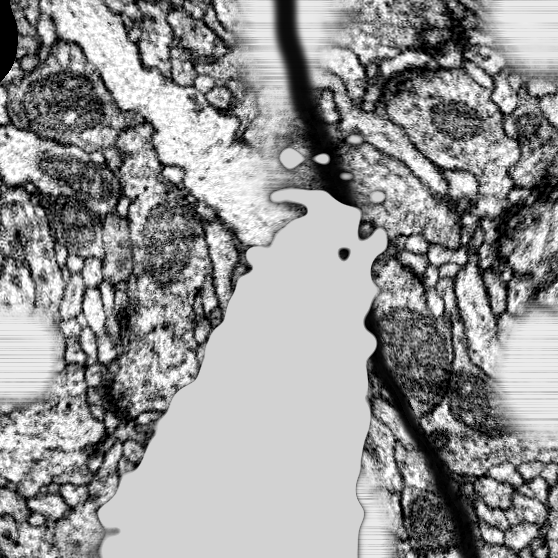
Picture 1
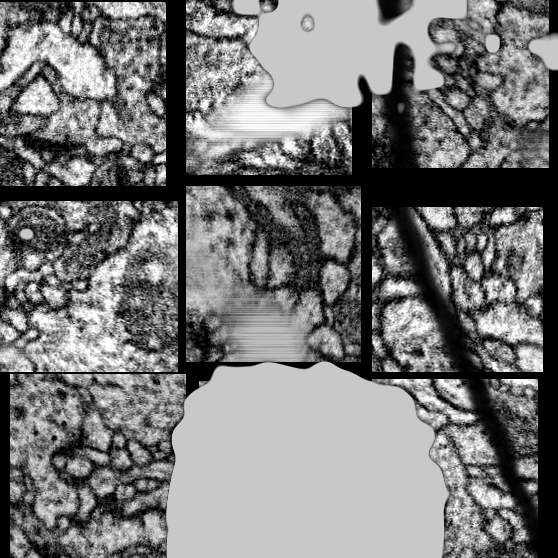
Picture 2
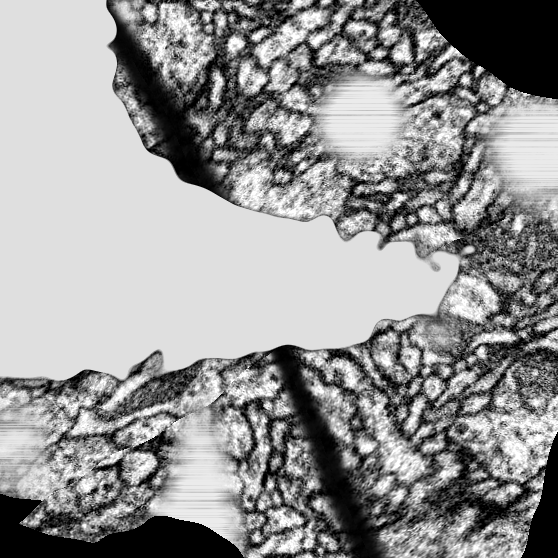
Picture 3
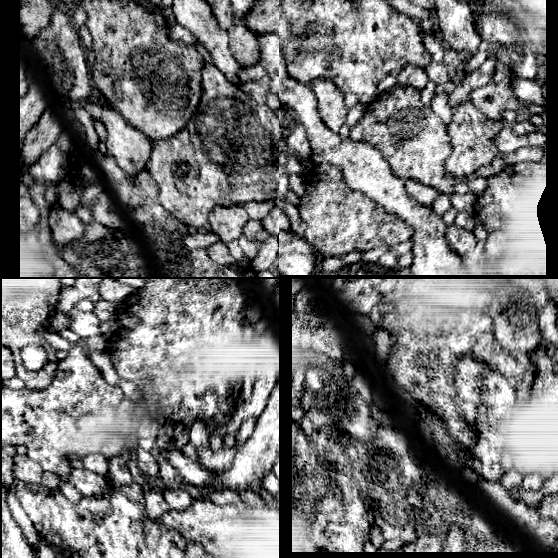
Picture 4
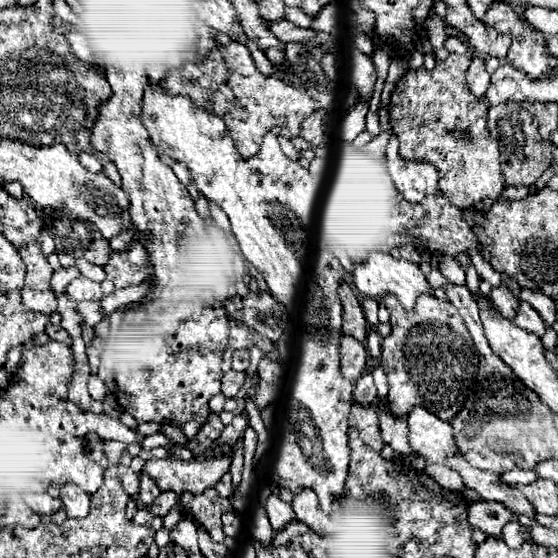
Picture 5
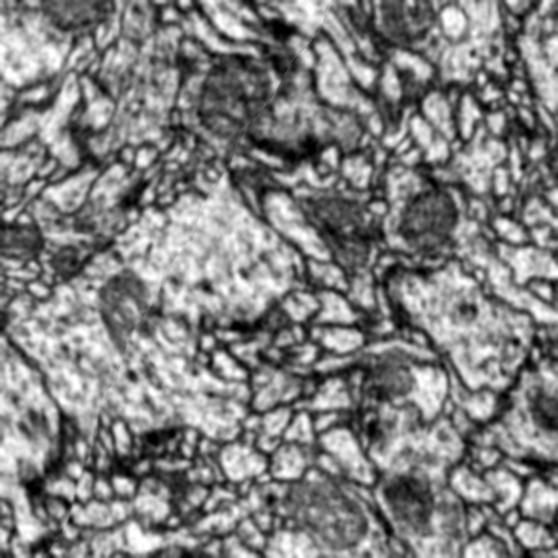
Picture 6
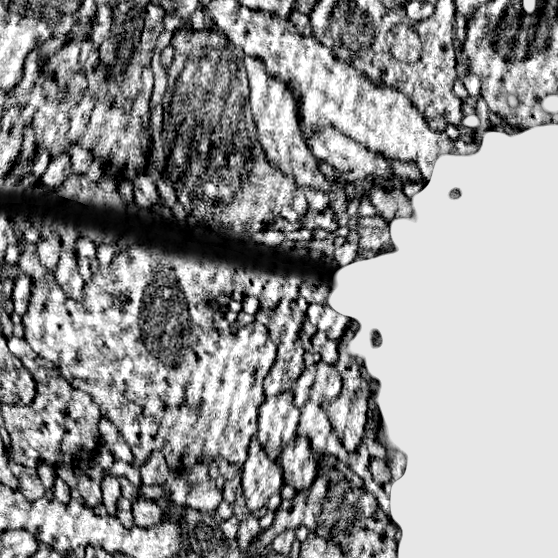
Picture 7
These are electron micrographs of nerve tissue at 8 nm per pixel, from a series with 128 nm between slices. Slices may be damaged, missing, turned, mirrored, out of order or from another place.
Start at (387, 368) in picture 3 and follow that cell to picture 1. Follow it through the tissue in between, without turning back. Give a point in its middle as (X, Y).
(118, 265)

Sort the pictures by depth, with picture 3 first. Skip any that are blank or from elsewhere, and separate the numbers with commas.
3, 5, 1, 4, 2, 6, 7

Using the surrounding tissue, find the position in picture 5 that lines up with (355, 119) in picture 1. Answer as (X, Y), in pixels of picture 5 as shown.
(359, 135)

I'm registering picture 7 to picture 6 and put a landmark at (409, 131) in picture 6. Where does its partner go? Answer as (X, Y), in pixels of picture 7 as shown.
(368, 176)

